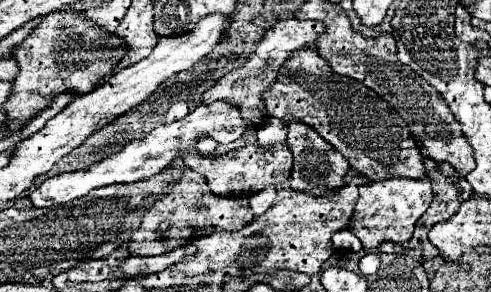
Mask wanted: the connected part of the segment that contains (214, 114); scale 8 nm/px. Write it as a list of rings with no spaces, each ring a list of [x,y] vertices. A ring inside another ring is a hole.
[[[213,102],[209,106],[197,106],[193,112],[189,112],[185,118],[169,124],[169,126],[157,126],[149,134],[145,134],[141,140],[131,140],[121,146],[121,150],[105,156],[101,162],[75,172],[65,172],[59,176],[51,176],[45,182],[41,182],[31,194],[31,202],[37,208],[49,208],[49,206],[61,206],[75,198],[85,196],[93,188],[101,188],[107,184],[117,182],[137,182],[143,178],[149,178],[157,174],[159,170],[167,168],[181,152],[195,150],[199,136],[211,136],[217,144],[229,144],[243,134],[243,120],[239,116],[237,106],[231,106],[227,102]]]

